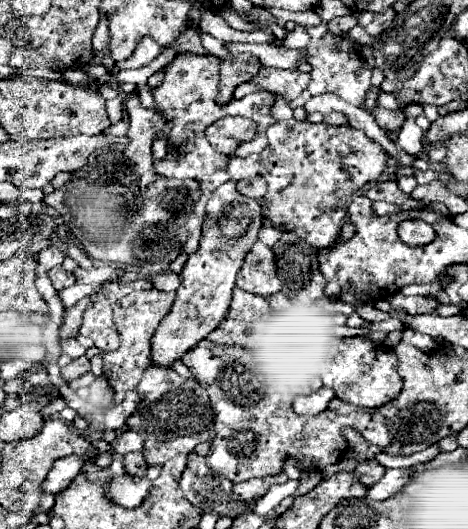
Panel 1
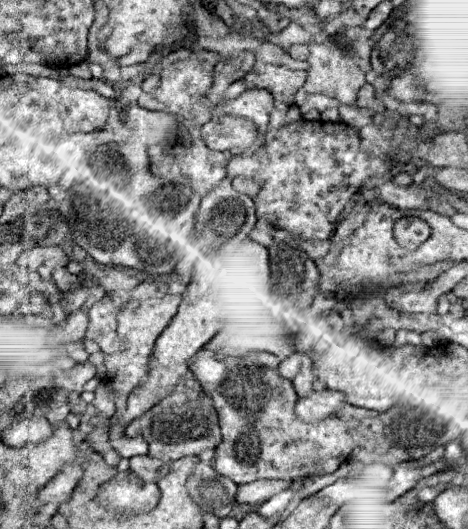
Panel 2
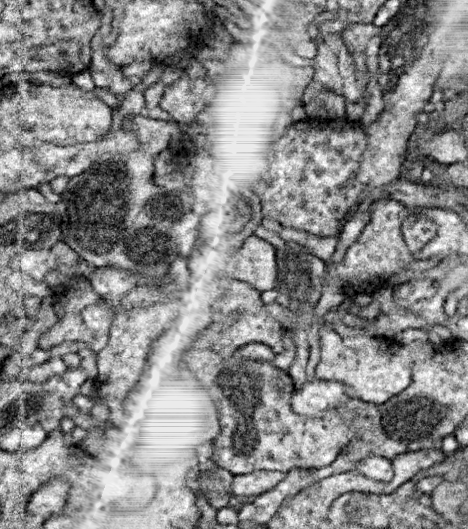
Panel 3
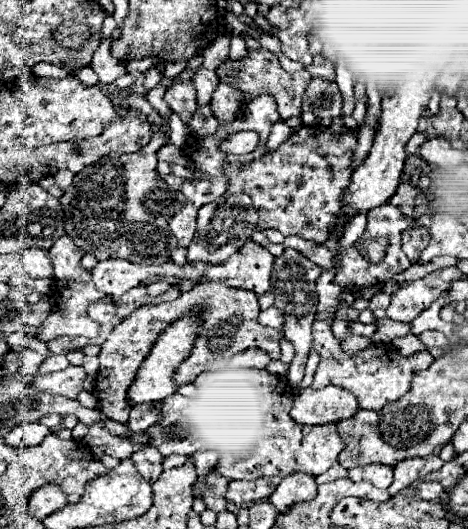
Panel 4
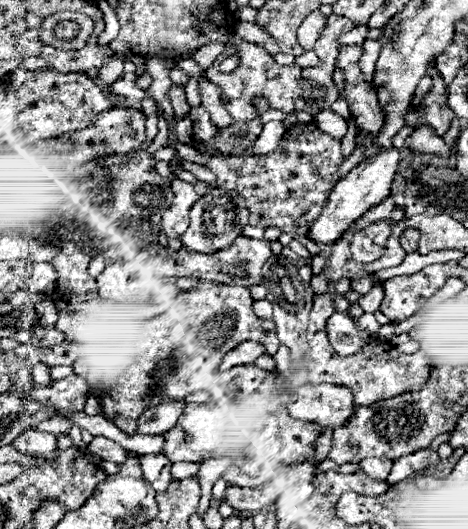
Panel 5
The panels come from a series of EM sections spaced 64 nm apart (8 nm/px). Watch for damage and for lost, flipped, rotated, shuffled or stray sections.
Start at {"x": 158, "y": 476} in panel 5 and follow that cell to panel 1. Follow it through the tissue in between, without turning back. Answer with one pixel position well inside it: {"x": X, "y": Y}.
{"x": 135, "y": 464}

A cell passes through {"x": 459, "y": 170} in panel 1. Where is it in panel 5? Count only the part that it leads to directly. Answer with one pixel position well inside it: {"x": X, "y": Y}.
{"x": 426, "y": 140}

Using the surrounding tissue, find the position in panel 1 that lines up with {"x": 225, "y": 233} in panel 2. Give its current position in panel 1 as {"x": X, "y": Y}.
{"x": 230, "y": 236}

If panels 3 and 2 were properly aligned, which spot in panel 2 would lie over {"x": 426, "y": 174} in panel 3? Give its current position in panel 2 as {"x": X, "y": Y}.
{"x": 419, "y": 177}

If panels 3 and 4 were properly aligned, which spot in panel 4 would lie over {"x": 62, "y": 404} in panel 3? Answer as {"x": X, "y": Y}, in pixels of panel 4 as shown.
{"x": 64, "y": 398}

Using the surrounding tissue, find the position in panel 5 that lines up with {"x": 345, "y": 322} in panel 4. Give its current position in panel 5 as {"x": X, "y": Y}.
{"x": 340, "y": 316}

